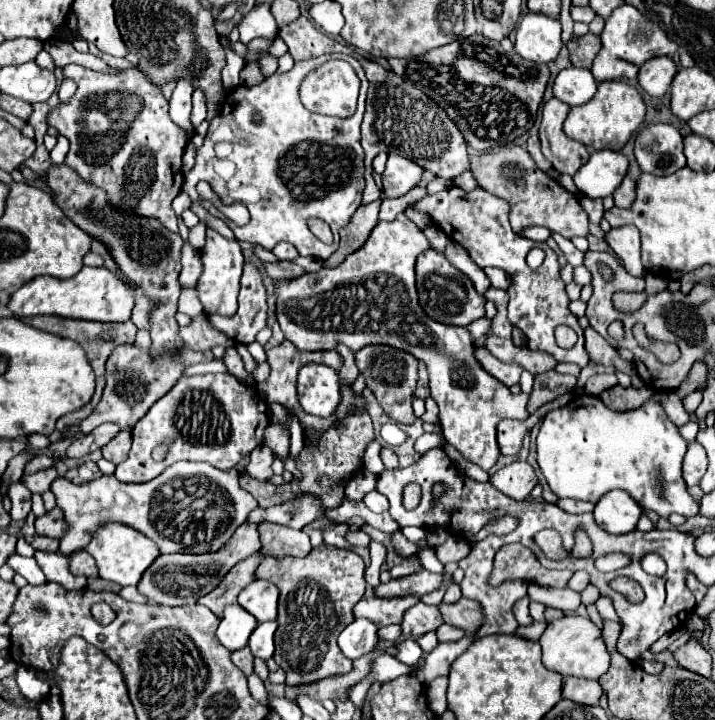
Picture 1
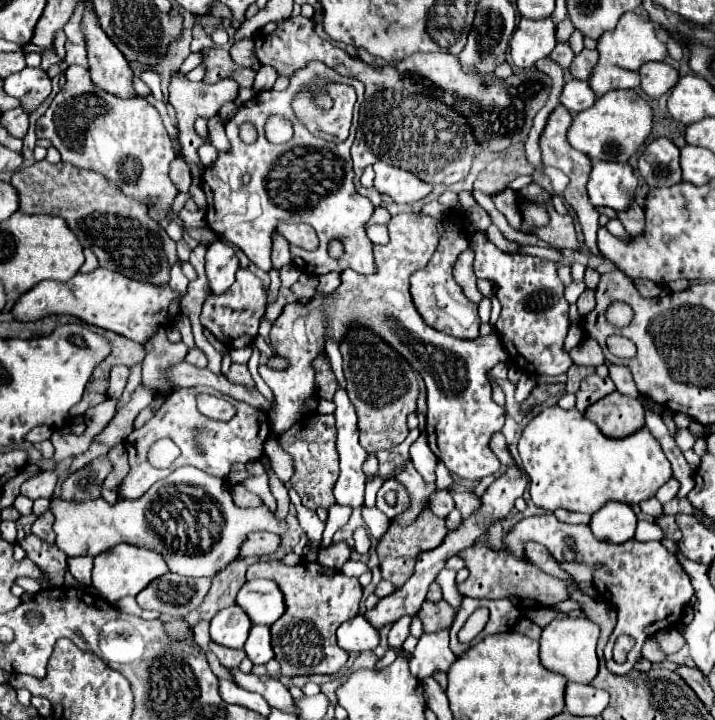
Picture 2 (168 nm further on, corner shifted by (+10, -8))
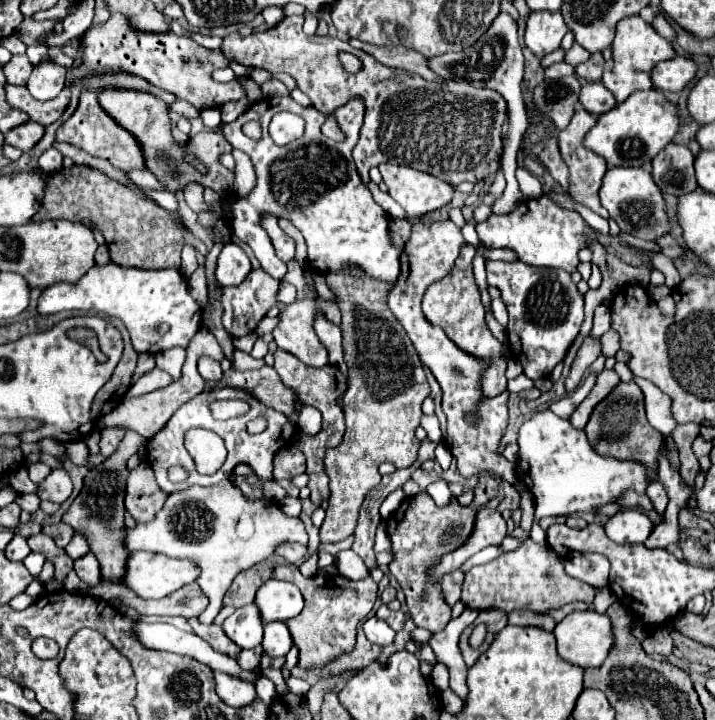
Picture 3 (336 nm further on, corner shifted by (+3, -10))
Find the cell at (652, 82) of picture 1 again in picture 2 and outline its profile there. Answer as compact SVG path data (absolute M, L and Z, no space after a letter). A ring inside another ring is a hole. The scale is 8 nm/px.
M665 61L641 65L639 75L641 75L641 89L653 99L671 91L679 79L679 71Z

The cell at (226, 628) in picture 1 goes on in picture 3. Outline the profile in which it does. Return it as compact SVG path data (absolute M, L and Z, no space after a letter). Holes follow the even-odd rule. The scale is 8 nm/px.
M246 605L236 609L224 623L224 633L242 649L252 649L262 641L262 621L256 605Z

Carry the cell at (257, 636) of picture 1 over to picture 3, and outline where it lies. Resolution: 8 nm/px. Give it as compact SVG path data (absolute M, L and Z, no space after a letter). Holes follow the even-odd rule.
M266 623L264 625L264 639L262 639L262 649L268 657L284 657L292 647L292 639L288 633L288 627L284 623Z

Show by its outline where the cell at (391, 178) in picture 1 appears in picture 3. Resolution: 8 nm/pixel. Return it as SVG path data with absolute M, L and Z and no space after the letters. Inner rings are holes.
M382 163L378 169L384 177L390 197L400 203L410 217L420 217L428 211L440 209L452 199L454 187L432 175L390 163Z

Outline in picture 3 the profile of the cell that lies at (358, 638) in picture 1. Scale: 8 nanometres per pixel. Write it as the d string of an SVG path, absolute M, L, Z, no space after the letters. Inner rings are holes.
M378 617L366 619L364 625L362 625L362 629L364 629L368 641L372 641L372 643L376 643L380 647L390 645L394 641L394 629L390 629L388 623L382 621L382 619L378 619Z

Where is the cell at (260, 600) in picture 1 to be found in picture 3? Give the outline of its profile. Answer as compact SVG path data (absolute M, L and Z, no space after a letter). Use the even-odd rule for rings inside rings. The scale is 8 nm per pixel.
M270 579L256 591L254 605L258 607L264 623L288 621L302 611L304 599L300 589L296 589L292 583Z

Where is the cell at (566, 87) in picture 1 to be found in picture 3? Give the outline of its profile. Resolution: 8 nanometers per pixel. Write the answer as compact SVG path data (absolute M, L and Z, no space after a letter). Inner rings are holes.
M584 83L578 103L592 115L602 115L616 105L614 95L602 83Z

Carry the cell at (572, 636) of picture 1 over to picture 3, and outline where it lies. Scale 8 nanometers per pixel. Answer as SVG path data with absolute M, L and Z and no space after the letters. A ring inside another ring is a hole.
M586 609L586 611L574 611L570 615L566 615L554 629L554 637L556 637L556 651L558 655L572 663L578 665L582 669L588 667L600 667L608 655L608 649L612 647L614 639L612 639L612 625L610 619L606 615L596 613L594 609Z

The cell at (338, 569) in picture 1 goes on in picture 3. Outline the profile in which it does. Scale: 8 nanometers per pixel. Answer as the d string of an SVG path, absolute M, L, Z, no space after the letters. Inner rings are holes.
M280 565L272 571L272 579L294 583L304 595L304 609L300 615L286 621L288 631L292 635L294 647L298 647L298 667L302 669L318 669L330 663L332 659L350 653L356 645L356 627L370 613L378 585L372 577L362 581L350 581L342 575L314 575L304 577L296 565Z

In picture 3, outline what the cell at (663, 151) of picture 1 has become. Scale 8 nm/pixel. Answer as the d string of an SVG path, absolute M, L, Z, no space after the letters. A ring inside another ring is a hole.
M670 143L652 159L652 177L654 183L664 193L672 193L676 197L690 193L698 187L694 177L694 155L688 147Z

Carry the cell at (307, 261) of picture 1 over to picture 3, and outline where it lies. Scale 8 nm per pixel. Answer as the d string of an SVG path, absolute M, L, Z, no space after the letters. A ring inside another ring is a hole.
M265 316L258 324L258 327L256 327L254 332L260 337L266 333L271 333L277 326L278 322L278 317L270 318L268 316Z

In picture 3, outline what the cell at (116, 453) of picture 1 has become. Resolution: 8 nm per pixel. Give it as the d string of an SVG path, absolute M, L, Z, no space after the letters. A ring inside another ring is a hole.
M140 463L136 469L130 471L126 481L126 509L132 513L134 521L144 523L154 519L158 509L166 501L166 493L160 491L154 479L154 471L148 463Z

